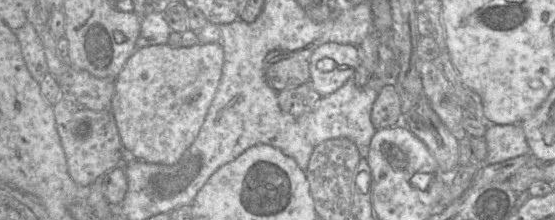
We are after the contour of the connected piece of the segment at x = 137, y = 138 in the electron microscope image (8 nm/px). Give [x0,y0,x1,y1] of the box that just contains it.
[112,42,224,165]

